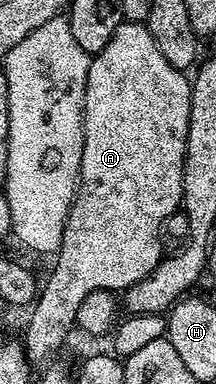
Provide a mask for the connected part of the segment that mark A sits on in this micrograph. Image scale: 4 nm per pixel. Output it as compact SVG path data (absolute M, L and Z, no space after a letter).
M122 22L119 30L111 34L111 42L103 46L103 50L96 53L89 61L89 73L87 74L87 86L85 87L85 137L83 138L83 158L81 159L81 179L77 181L77 193L73 199L71 210L67 214L67 222L61 226L61 247L56 249L57 261L53 264L53 273L49 281L44 281L39 295L31 305L28 313L29 321L25 324L25 355L29 357L34 365L44 365L45 359L53 355L61 346L61 343L69 336L69 331L74 331L77 322L77 311L79 302L91 294L91 290L107 288L110 290L124 290L135 282L147 278L151 270L163 259L161 252L161 223L181 208L181 191L183 190L183 162L185 161L185 147L187 146L187 126L191 114L191 80L182 69L171 66L167 58L163 58L159 46L155 46L155 38L151 38L148 27L141 22Z

